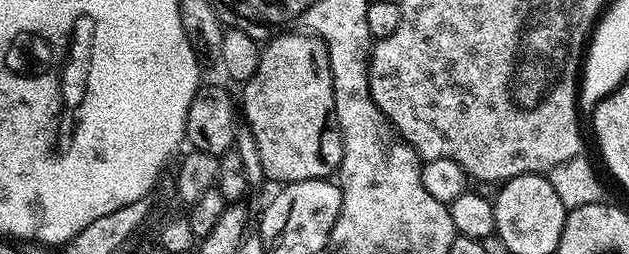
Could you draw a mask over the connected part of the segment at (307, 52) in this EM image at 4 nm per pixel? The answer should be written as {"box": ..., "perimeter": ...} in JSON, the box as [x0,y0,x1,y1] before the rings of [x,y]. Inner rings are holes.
{"box":[242,32,344,185],"perimeter":[[[298,32],[273,35],[263,45],[258,70],[246,81],[243,88],[242,116],[249,130],[253,132],[258,153],[261,154],[262,170],[269,181],[280,180],[281,185],[286,185],[303,180],[327,180],[339,169],[344,143],[336,124],[328,48],[321,40]]]}

